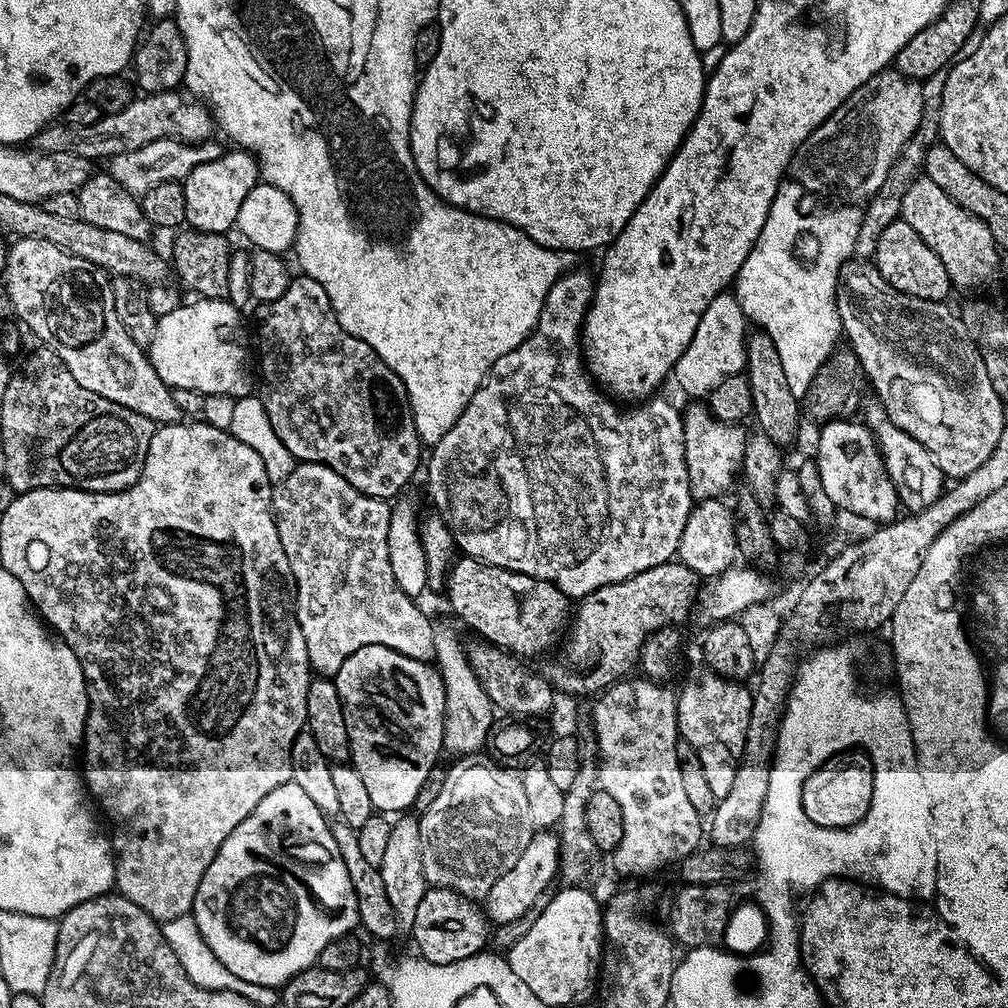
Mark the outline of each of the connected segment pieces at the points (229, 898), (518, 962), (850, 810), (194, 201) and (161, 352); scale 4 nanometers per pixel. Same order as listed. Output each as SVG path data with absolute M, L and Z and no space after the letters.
M291 782L278 786L274 790L270 790L270 794L266 794L266 798L262 798L262 802L258 802L258 806L254 806L254 810L250 810L250 814L246 818L242 818L242 822L238 822L238 826L234 826L234 830L228 835L226 842L222 842L218 854L214 854L214 862L210 862L210 866L206 866L206 874L202 874L202 882L198 882L198 894L194 894L190 914L206 942L206 946L214 954L214 958L218 958L218 962L222 962L222 966L226 966L226 970L230 970L230 974L234 974L234 978L242 978L242 982L246 986L257 984L260 988L277 987L276 989L279 989L289 980L294 979L298 973L313 967L319 961L322 949L329 942L334 942L334 938L339 936L349 935L353 931L352 927L360 924L354 886L350 882L346 862L342 862L340 857L340 848L336 844L333 829L331 827L328 829L327 823L329 824L329 821L324 813L318 810L318 806L314 806L314 802L310 802L310 798L303 792L302 786Z
M561 887L538 922L506 952L510 968L534 990L546 1006L580 1004L593 999L598 988L600 961L604 950L604 913L586 888Z
M857 746L851 751L838 750L830 754L830 758L826 758L802 786L801 793L806 798L820 796L818 823L826 830L850 830L857 827L858 822L866 818L870 802L874 802L871 753Z
M224 150L213 161L202 162L189 172L182 181L184 186L184 209L189 229L198 232L231 233L240 218L242 202L256 185L261 183L260 165L247 150Z
M196 298L193 301L193 304L182 302L176 309L157 319L152 341L146 345L146 355L158 378L171 389L189 388L204 396L228 395L239 398L249 395L253 391L254 360L248 357L248 336L240 332L241 309L227 298Z

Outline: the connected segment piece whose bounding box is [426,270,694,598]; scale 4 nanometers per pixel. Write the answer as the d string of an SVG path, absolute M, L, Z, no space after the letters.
M576 271L565 272L556 279L554 286L550 286L550 294L546 294L546 302L534 330L518 347L510 350L510 354L502 354L502 358L494 362L488 377L472 395L466 410L462 410L458 422L454 422L454 426L442 434L437 444L431 445L429 452L432 453L426 456L428 496L463 555L472 556L483 564L530 574L539 580L551 580L569 598L583 598L602 586L642 574L642 570L650 570L650 566L669 563L677 555L679 539L694 505L684 458L684 419L681 409L663 400L660 394L635 406L621 406L594 383L582 355L582 329L596 285L593 273Z

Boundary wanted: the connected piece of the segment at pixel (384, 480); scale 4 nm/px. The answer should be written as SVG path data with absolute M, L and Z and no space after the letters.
M303 274L297 275L297 277L297 280L296 277L289 279L286 294L282 294L282 298L271 301L267 305L268 313L261 318L260 325L256 328L256 336L260 339L258 372L259 375L260 372L264 375L262 399L266 406L266 414L270 418L270 426L274 426L274 434L278 434L278 438L282 438L282 446L286 446L286 450L290 450L293 461L326 466L330 470L342 474L342 478L346 478L346 482L350 482L350 486L354 486L354 490L385 502L391 501L403 493L400 491L411 482L416 467L419 464L421 467L422 464L422 452L420 456L422 445L414 426L406 386L402 386L402 378L398 378L398 374L394 374L394 370L390 370L390 366L386 366L386 362L382 362L382 358L378 358L378 354L374 354L374 350L370 350L370 346L366 346L366 342L362 342L362 338L354 338L354 334L342 330L342 326L330 306L330 298L326 294L326 290L322 290L322 282Z

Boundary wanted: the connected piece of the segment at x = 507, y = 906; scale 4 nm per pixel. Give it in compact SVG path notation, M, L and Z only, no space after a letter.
M537 831L522 850L522 858L494 882L486 897L486 915L493 925L502 925L522 918L537 900L549 891L548 883L557 879L560 870L560 838L555 831Z

